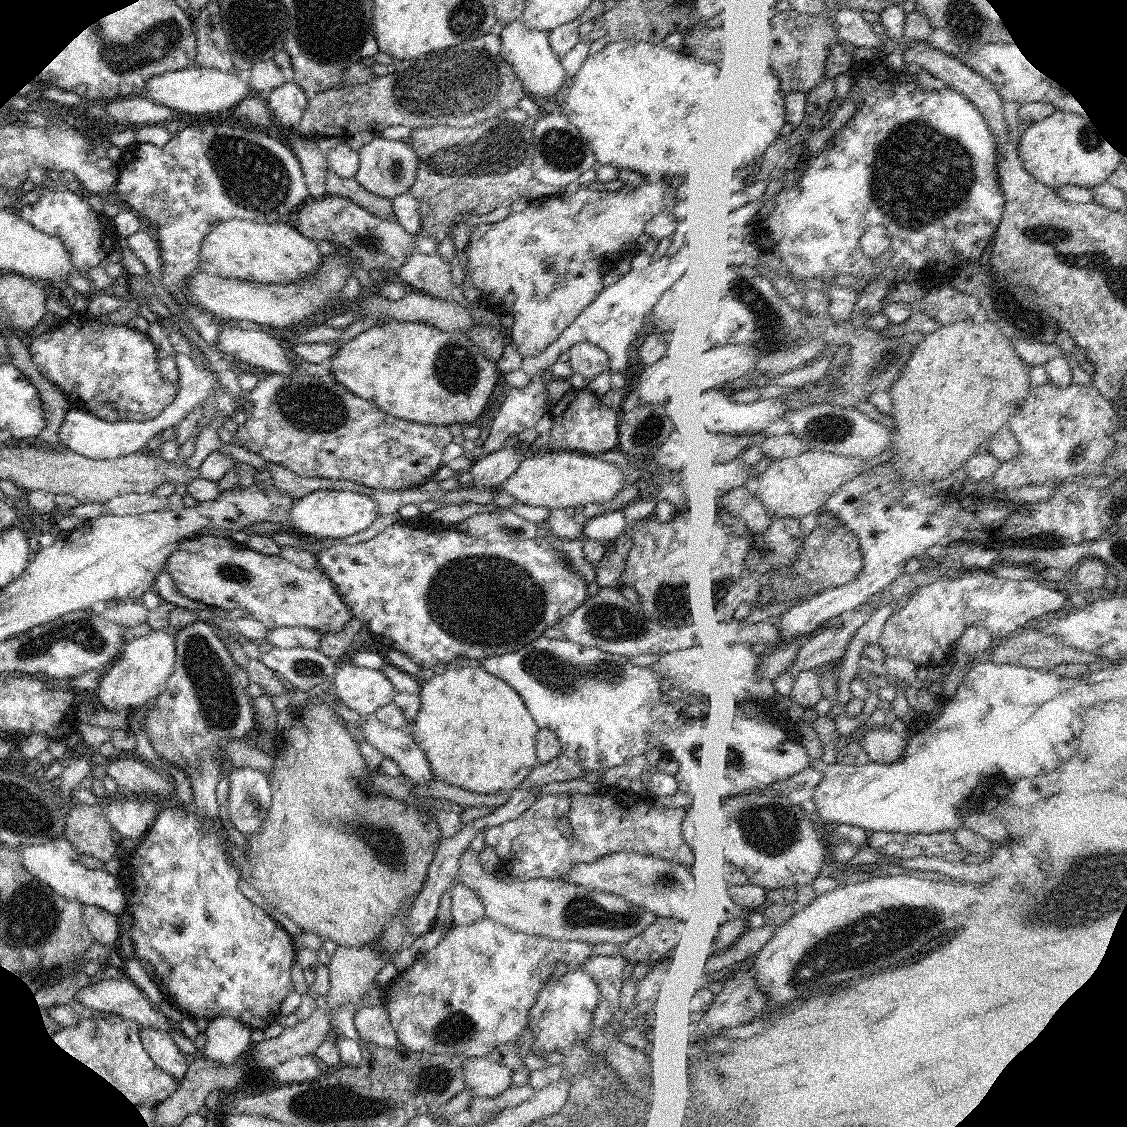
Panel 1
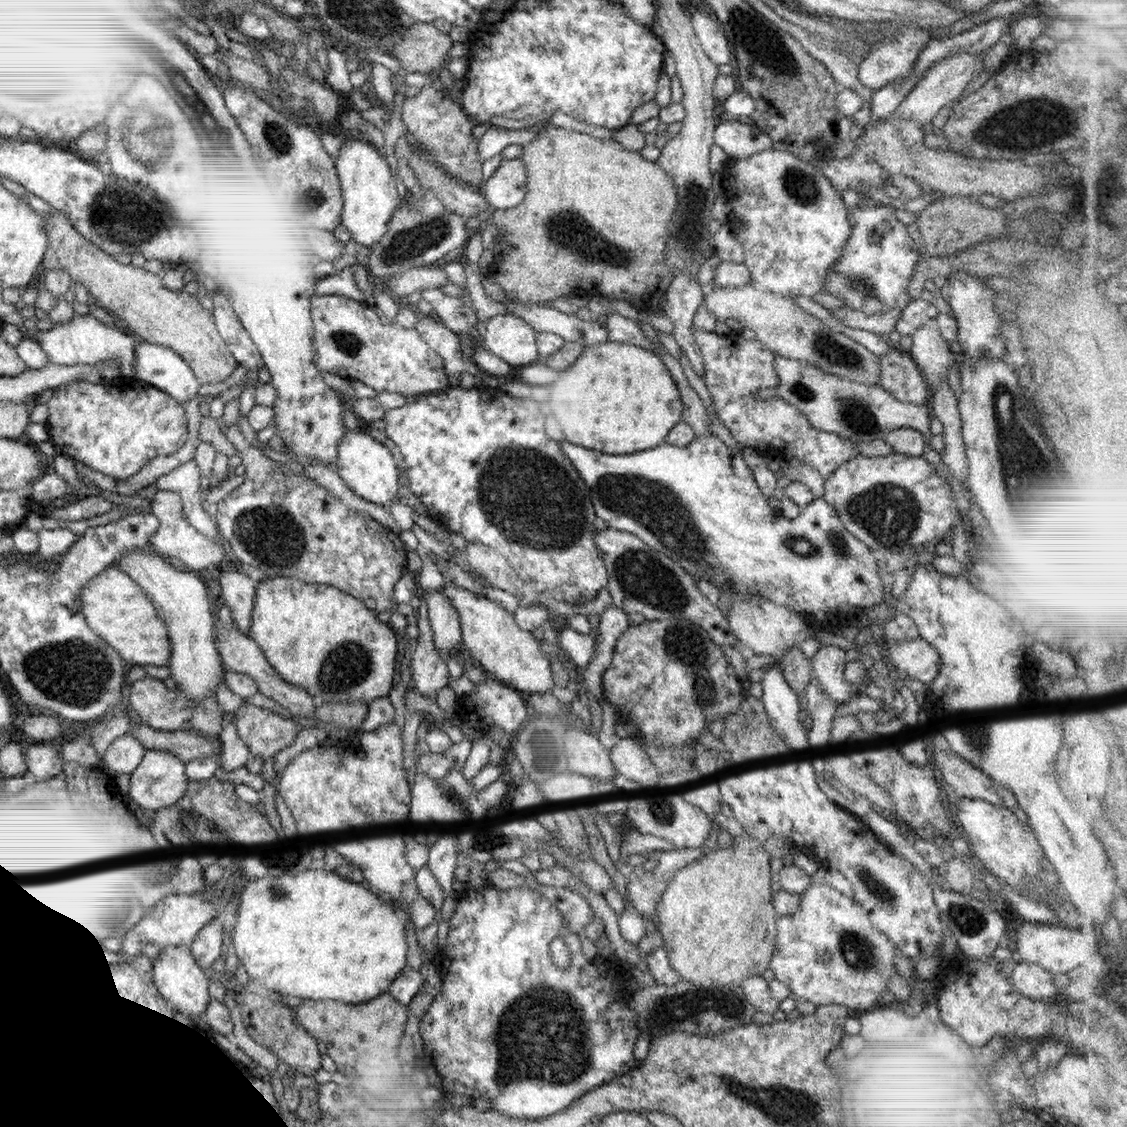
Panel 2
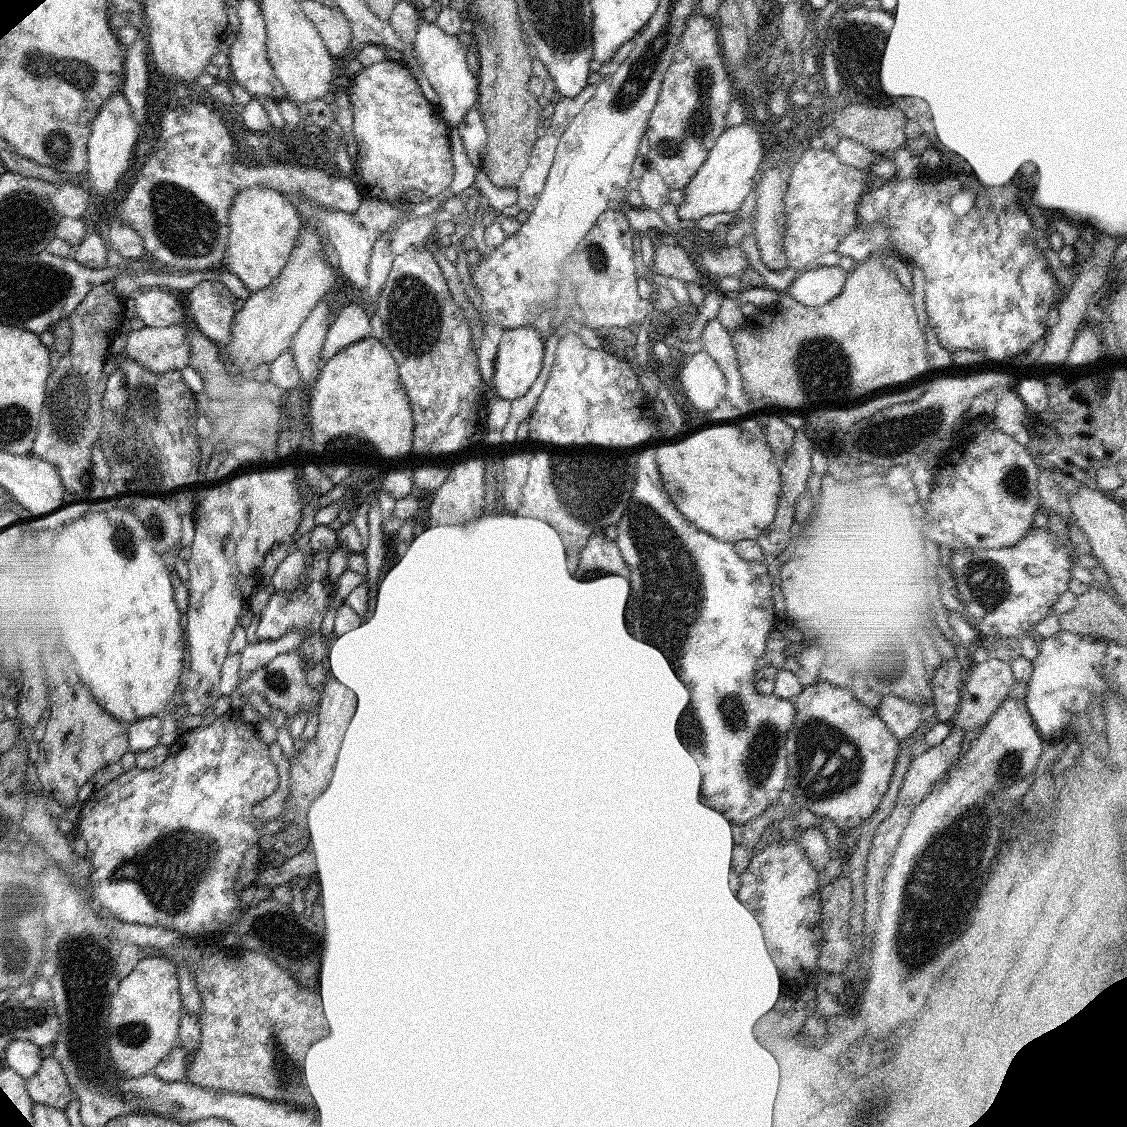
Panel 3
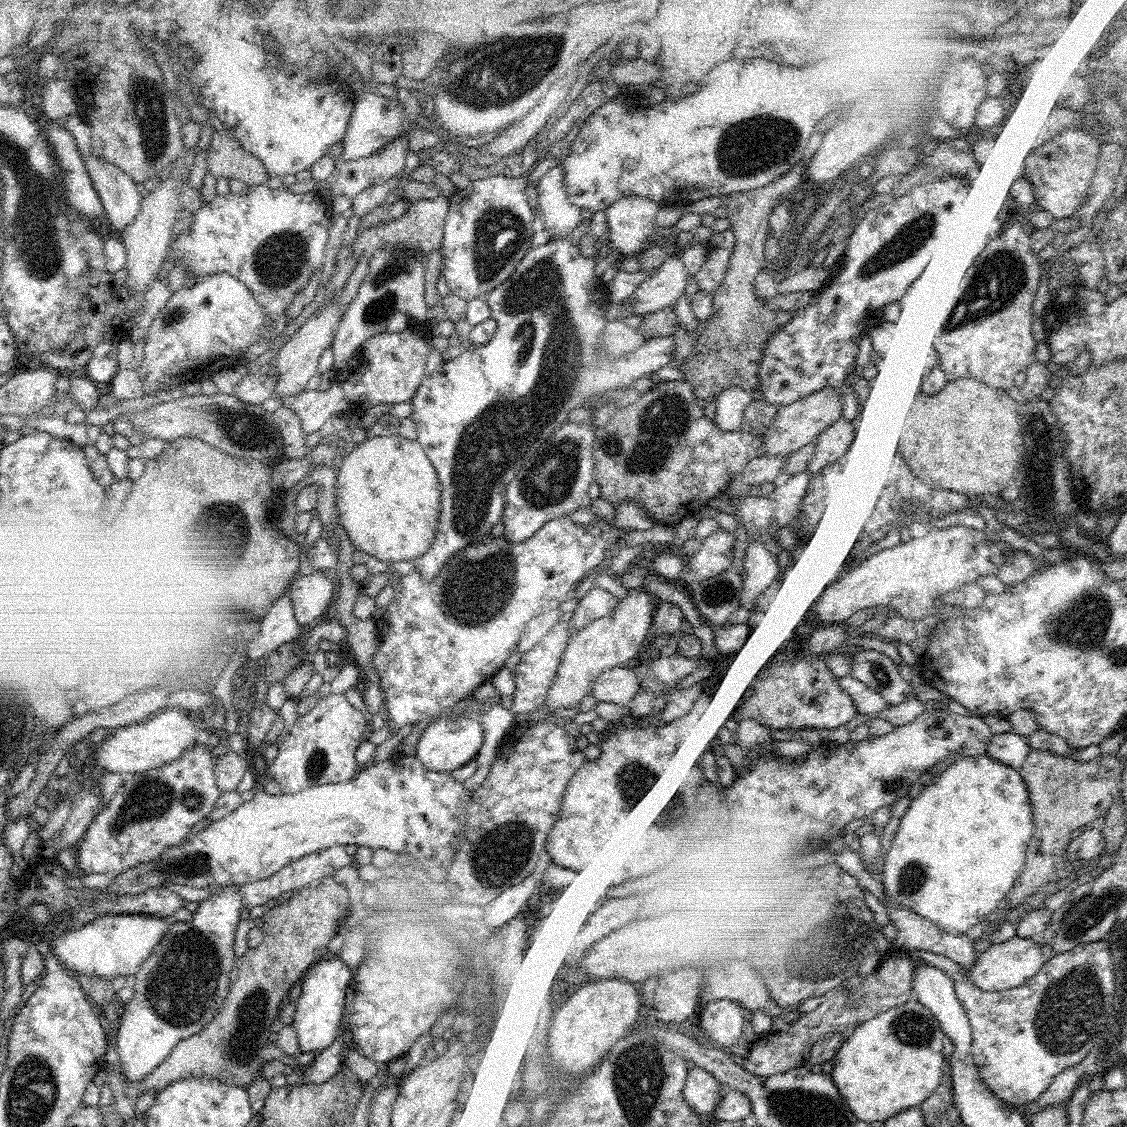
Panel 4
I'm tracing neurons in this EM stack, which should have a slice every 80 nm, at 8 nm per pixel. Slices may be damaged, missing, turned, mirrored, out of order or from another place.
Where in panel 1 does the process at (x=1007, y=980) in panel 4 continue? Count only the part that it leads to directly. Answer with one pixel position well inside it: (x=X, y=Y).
(x=550, y=5)

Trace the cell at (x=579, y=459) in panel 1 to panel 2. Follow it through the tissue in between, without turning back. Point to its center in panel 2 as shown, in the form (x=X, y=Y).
(x=502, y=650)

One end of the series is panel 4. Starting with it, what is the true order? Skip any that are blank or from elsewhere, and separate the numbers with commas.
4, 3, 2, 1

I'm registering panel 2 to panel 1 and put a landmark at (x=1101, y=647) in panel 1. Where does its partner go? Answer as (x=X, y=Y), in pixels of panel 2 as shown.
(x=1017, y=831)

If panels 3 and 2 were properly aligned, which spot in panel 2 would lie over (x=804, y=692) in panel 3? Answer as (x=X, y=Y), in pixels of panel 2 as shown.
(x=820, y=484)

